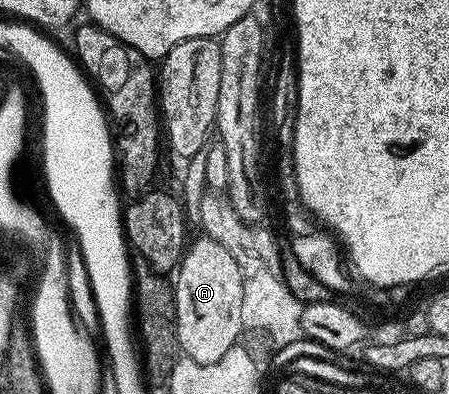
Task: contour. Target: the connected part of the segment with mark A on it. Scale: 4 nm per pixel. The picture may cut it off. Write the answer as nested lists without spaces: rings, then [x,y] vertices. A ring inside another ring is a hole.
[[[199,236],[188,245],[181,260],[177,278],[173,280],[175,342],[188,361],[206,366],[221,360],[244,333],[243,272],[236,256],[228,253],[218,240],[206,236]]]

